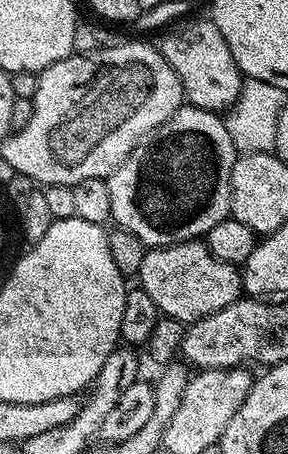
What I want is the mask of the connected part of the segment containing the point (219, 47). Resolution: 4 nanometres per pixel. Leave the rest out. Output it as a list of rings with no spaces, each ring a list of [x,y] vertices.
[[[203,17],[196,23],[186,23],[179,25],[184,27],[176,26],[168,30],[168,35],[163,40],[158,40],[158,49],[165,61],[169,61],[173,73],[177,73],[186,102],[190,106],[216,113],[226,112],[237,101],[245,76],[239,70],[237,61],[233,61],[229,45],[225,45],[225,37],[221,37],[221,29],[217,29],[210,18]]]

